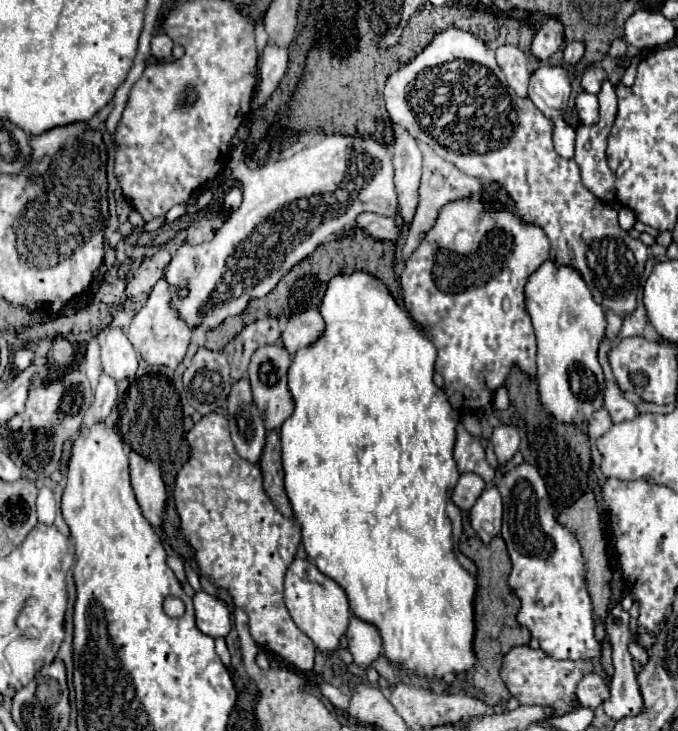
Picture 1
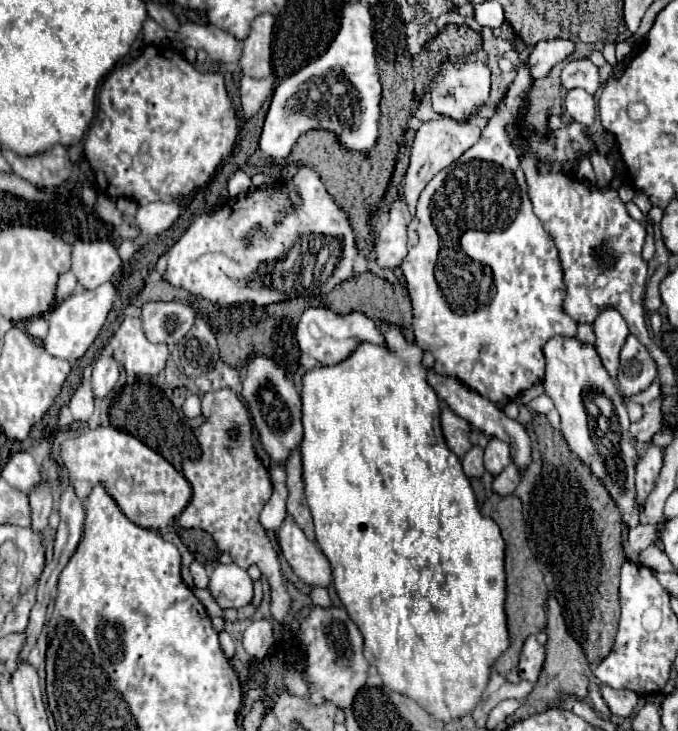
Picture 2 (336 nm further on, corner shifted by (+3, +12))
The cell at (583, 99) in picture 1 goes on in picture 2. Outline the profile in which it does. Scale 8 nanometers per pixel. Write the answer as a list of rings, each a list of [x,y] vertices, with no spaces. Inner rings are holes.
[[[581,88],[569,90],[565,98],[565,110],[575,122],[579,122],[585,128],[593,126],[595,122],[595,98]]]

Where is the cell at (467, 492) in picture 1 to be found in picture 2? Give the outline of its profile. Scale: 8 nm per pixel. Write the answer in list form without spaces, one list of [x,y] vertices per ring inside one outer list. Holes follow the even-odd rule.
[[[473,446],[461,462],[463,462],[463,470],[469,478],[479,478],[485,472],[485,468],[483,468],[483,448]]]

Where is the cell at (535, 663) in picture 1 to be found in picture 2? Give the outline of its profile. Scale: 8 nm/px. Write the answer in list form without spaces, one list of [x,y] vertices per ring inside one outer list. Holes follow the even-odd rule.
[[[529,636],[525,640],[525,646],[523,646],[523,652],[521,652],[519,676],[535,684],[537,678],[539,678],[543,660],[545,660],[545,648],[535,640],[535,636]]]

